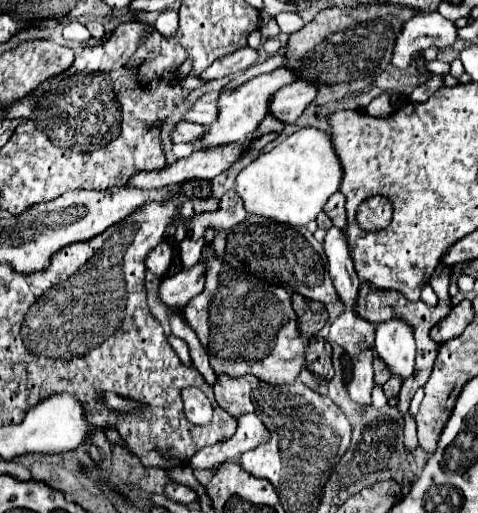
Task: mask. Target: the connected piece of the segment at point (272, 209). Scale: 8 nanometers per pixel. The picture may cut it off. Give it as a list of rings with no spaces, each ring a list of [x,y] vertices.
[[[306,127],[246,165],[236,177],[236,193],[250,215],[262,215],[278,223],[300,227],[316,219],[328,197],[338,191],[340,181],[342,169],[328,133]]]

